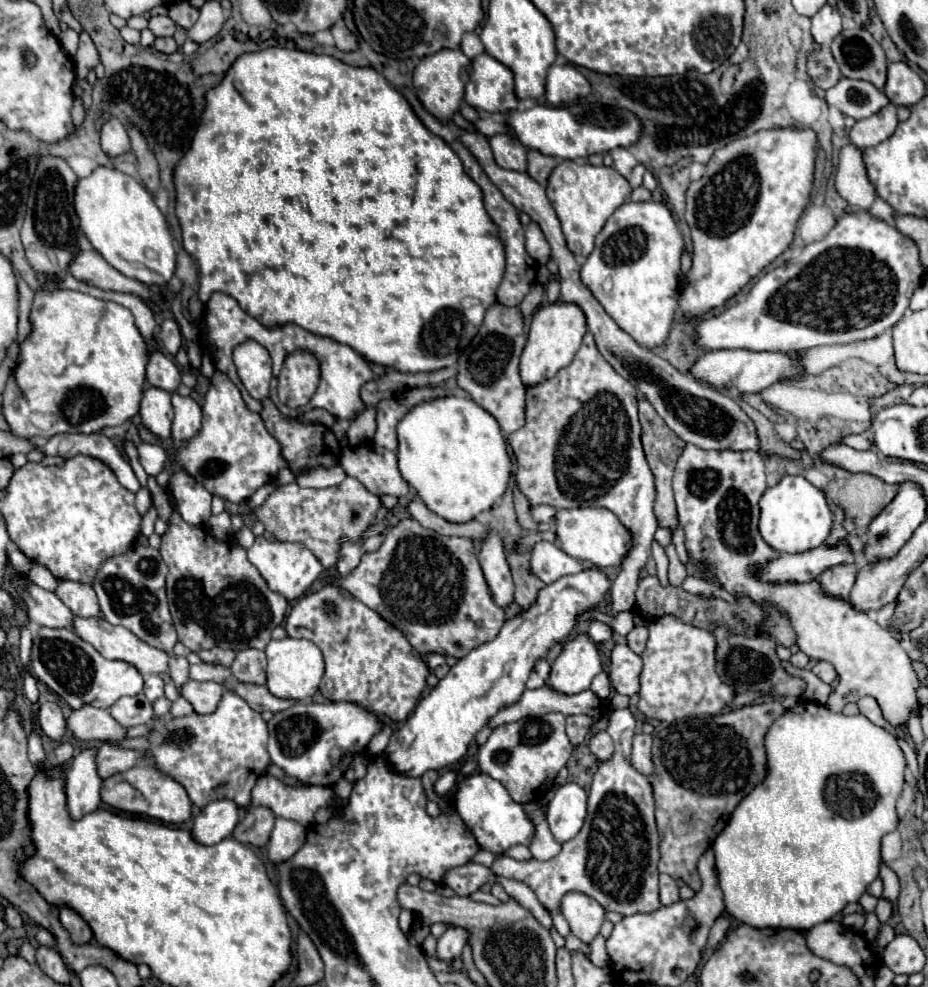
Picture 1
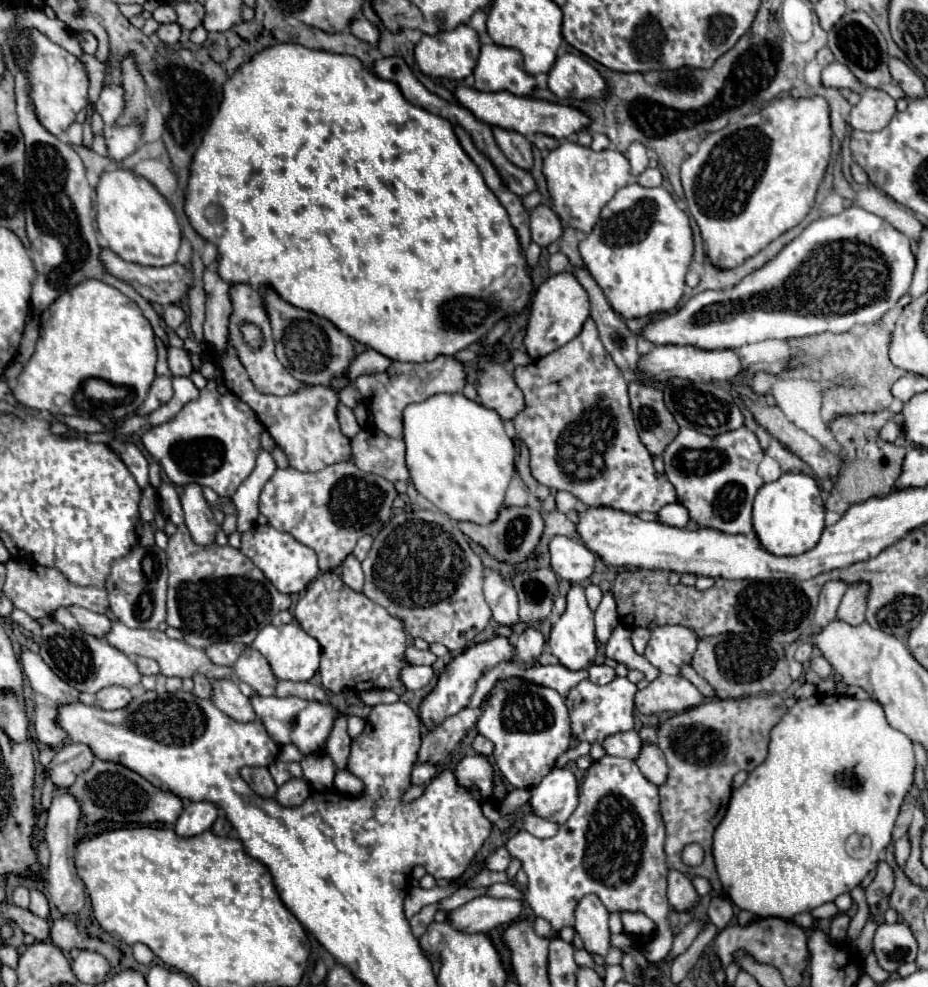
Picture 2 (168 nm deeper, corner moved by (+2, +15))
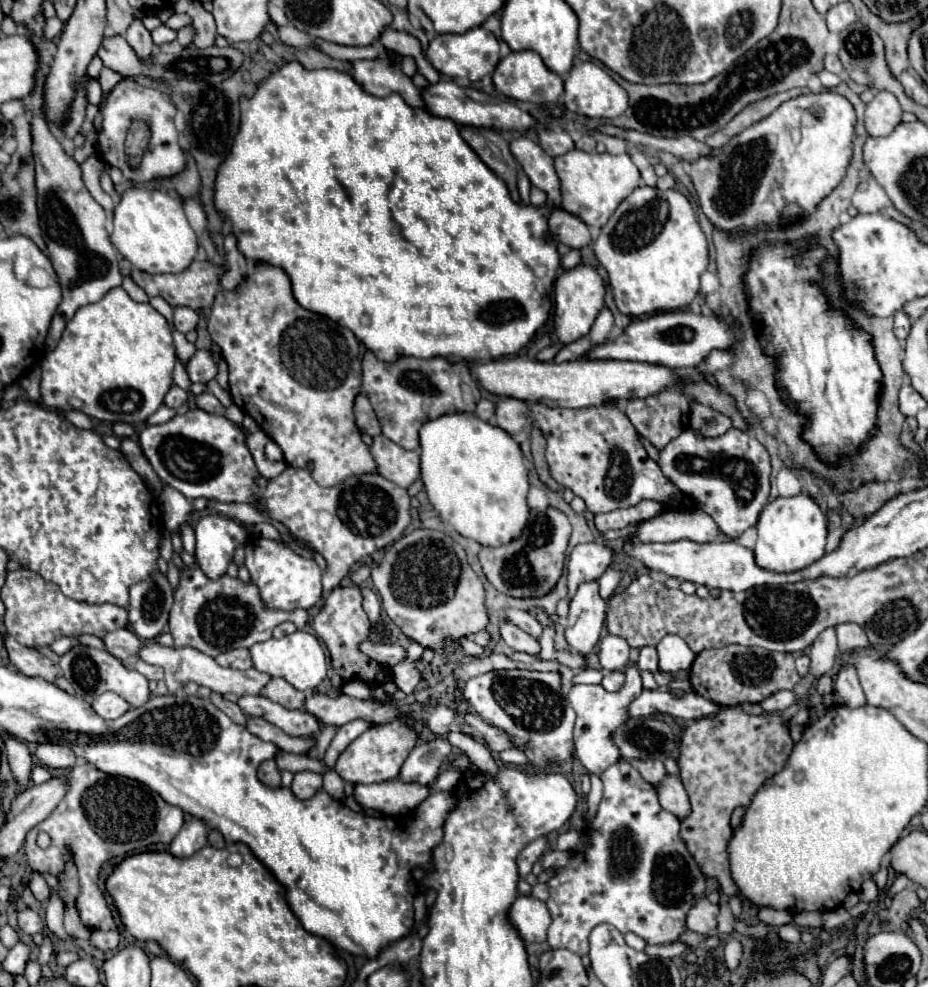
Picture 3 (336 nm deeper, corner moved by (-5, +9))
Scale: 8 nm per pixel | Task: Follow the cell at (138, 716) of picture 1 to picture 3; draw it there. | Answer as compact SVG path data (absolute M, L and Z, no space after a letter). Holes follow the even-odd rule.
M106 691L106 693L98 695L98 697L92 701L92 709L94 709L100 717L104 717L104 719L118 719L120 715L124 715L124 713L130 709L130 705L128 705L120 695L116 695L116 693L112 693L112 691Z

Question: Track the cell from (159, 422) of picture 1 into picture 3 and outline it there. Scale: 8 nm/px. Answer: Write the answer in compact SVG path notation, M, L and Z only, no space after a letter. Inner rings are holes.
M176 385L170 387L170 391L168 391L166 399L164 399L164 403L166 403L170 409L178 409L178 407L182 407L186 401L188 401L186 391L182 391L182 389L176 387Z

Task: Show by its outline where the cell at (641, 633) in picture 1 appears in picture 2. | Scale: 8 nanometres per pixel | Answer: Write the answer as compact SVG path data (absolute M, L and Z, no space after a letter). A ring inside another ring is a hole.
M635 627L633 629L633 647L637 653L643 653L647 641L649 641L649 629L647 627Z

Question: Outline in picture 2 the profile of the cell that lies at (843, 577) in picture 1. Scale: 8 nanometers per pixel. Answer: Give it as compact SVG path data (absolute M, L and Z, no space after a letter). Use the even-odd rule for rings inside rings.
M831 579L823 585L821 589L821 595L819 595L819 607L815 611L815 623L813 623L813 631L825 627L829 621L835 619L837 615L837 607L839 607L839 601L843 597L847 589L847 583L841 581L841 579Z

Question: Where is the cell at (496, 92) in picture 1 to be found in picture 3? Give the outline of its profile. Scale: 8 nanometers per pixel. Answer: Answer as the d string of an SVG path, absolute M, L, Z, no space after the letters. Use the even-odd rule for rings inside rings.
M518 51L518 53L510 53L508 57L504 57L498 63L492 81L494 81L494 87L502 91L506 97L514 101L524 101L524 103L536 103L536 105L556 103L564 91L562 77L550 71L536 51Z

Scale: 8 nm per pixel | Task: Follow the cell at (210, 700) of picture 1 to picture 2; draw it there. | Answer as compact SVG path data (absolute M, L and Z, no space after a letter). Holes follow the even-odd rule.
M231 679L211 681L211 703L237 721L255 721L249 697L245 697Z

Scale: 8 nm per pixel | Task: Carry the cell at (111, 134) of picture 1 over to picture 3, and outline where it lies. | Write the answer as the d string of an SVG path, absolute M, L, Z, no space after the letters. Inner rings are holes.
M122 79L102 101L102 127L98 131L96 155L110 167L118 167L122 175L134 183L148 183L154 179L168 179L168 177L178 175L180 171L186 169L186 155L182 147L178 145L178 131L174 127L176 111L178 111L176 105L162 91L152 89L152 87L142 87L134 79ZM132 119L146 121L152 131L152 143L148 151L144 153L142 165L138 169L130 169L124 159L126 127L130 127Z

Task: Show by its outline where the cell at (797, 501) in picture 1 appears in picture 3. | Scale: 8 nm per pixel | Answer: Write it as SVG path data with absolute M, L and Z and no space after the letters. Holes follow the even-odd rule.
M808 495L798 497L778 497L770 501L760 513L758 525L758 541L754 545L756 565L774 573L792 573L804 567L810 567L824 555L826 547L826 517L820 511L818 503Z

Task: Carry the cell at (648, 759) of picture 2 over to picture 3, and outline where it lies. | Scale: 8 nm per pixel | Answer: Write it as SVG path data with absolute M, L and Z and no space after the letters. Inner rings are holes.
M668 775L664 779L664 783L658 787L658 797L660 797L660 805L676 815L680 821L686 819L690 815L690 799L686 795L684 785L680 783L680 779L676 779L674 775Z

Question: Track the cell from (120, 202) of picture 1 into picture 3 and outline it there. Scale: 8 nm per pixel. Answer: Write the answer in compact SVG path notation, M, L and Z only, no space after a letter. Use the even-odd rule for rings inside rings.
M132 187L122 195L114 211L112 243L136 269L146 273L180 273L198 251L198 239L184 215L182 203L164 191L144 187Z

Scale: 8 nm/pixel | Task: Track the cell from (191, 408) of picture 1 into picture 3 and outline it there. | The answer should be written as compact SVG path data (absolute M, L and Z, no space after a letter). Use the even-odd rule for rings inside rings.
M202 393L202 395L198 395L194 405L200 407L200 409L204 409L204 411L208 411L208 413L216 413L216 415L222 415L222 413L224 413L222 403L220 403L212 393Z

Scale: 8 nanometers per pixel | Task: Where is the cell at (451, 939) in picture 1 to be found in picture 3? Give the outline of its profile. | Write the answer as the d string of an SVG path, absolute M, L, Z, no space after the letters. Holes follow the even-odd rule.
M518 897L510 907L510 921L524 941L546 941L546 931L552 923L544 901L534 897Z

